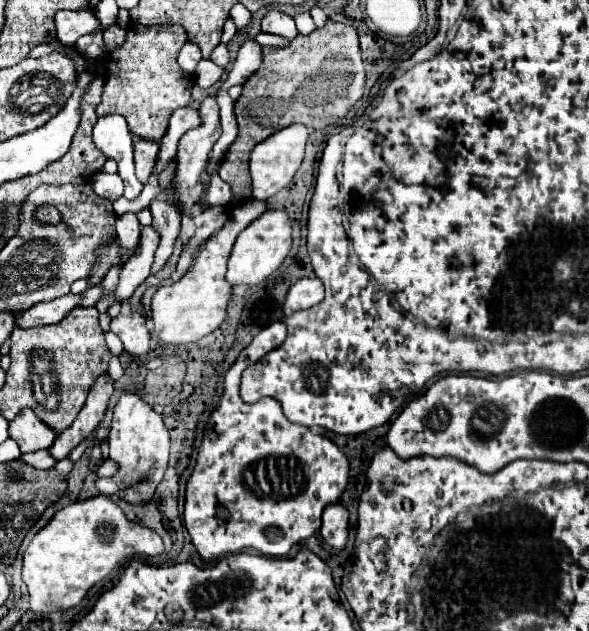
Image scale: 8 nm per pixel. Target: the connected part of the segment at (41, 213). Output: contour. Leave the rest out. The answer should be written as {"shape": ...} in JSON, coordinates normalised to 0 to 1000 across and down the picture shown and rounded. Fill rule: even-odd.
{"shape":[[[66,328],[63,347],[73,350],[73,353],[97,353],[97,350],[104,350],[104,341],[97,338],[93,328]]]}

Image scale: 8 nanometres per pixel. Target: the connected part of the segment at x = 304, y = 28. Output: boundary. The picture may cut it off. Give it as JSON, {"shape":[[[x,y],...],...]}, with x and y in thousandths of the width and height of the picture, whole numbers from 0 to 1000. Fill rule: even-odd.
{"shape":[[[504,21],[501,30],[504,30],[508,52],[528,52],[535,46],[535,36],[531,36],[531,30],[528,30],[525,21]]]}

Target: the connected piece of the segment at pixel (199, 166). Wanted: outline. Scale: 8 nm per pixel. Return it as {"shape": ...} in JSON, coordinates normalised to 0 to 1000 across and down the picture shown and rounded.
{"shape":[[[372,189],[362,192],[362,208],[351,198],[338,198],[338,204],[317,208],[301,236],[301,277],[297,277],[297,315],[304,319],[307,331],[321,338],[321,331],[334,322],[321,303],[328,303],[341,277],[348,274],[348,265],[355,258],[355,242],[365,230],[365,223],[375,217],[375,198]]]}

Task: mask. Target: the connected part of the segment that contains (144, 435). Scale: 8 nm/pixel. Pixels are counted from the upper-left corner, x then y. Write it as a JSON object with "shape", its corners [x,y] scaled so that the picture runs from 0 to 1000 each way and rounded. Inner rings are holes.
{"shape":[[[209,623],[195,642],[188,686],[185,686],[185,724],[205,740],[192,756],[165,759],[165,775],[175,784],[199,784],[226,800],[243,800],[260,788],[267,765],[287,734],[287,683],[277,661],[260,651],[233,623]]]}

